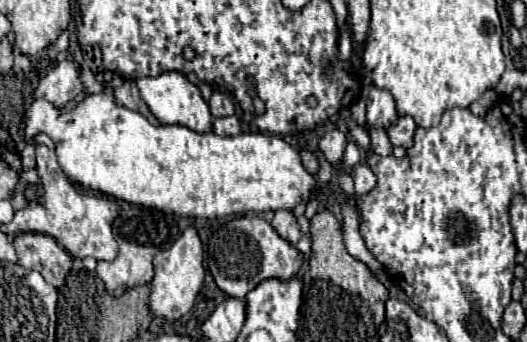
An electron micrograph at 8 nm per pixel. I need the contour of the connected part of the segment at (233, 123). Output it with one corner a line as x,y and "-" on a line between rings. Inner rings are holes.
225,116
213,120
213,132
219,136
237,136
241,132
241,122
237,116

